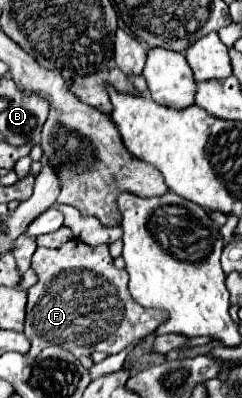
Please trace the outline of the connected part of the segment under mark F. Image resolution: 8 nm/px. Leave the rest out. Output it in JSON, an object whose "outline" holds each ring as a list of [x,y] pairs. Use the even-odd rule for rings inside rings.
{"outline":[[[70,240],[62,248],[38,248],[32,256],[32,270],[38,282],[28,288],[24,336],[30,342],[26,356],[38,356],[46,346],[56,344],[76,358],[96,350],[118,354],[126,346],[154,332],[167,314],[140,306],[128,294],[128,274],[114,268],[108,246],[88,246],[82,240]]]}

